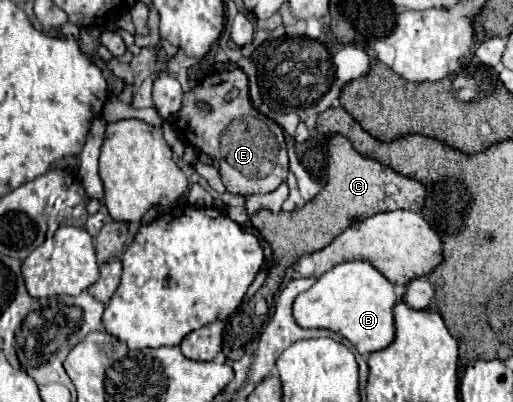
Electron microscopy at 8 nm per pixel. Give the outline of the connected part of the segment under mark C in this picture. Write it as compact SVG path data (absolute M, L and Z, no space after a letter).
M332 134L328 140L328 184L324 190L298 210L278 214L270 210L258 210L250 222L272 246L276 270L286 270L300 256L328 246L342 230L360 218L398 208L420 212L424 206L424 196L426 188L418 180L396 174L392 168L358 154L344 136Z

